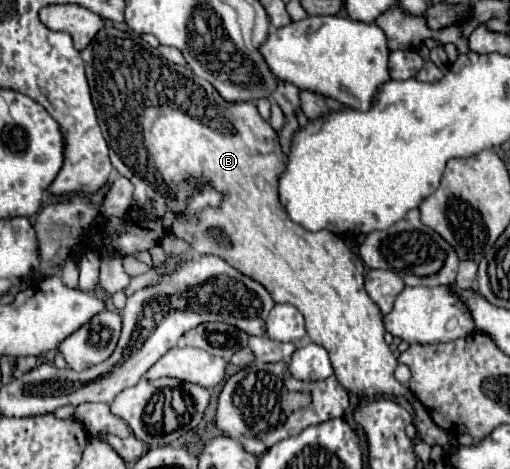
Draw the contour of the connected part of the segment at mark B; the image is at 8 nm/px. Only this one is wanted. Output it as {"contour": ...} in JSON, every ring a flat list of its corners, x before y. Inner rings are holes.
{"contour":[[106,24,82,50,90,94,102,134,110,148,112,166,136,188,132,208,150,220,160,220,166,212,180,214,186,210,186,202,194,192,190,180,196,184,210,184,222,194,220,206,204,208,196,218,174,220,170,232,188,242,198,254,220,256,244,276,260,282,270,292,274,302,296,306,306,318,306,332,310,340,326,348,330,354,334,374,342,388,358,394,360,398,374,398,378,394,404,398,418,416,420,438,430,446,448,444,450,434,438,428,412,392,394,378,394,368,398,362,384,342,384,316,364,290,364,264,360,256,332,232,310,232,300,224,294,224,280,206,278,176,284,168,284,154,272,126,262,120,254,102,228,102,208,80,198,78,190,68,176,66,158,56,158,50,150,48,138,34,114,28,112,24],[146,202,152,202,152,212,144,210]]}

